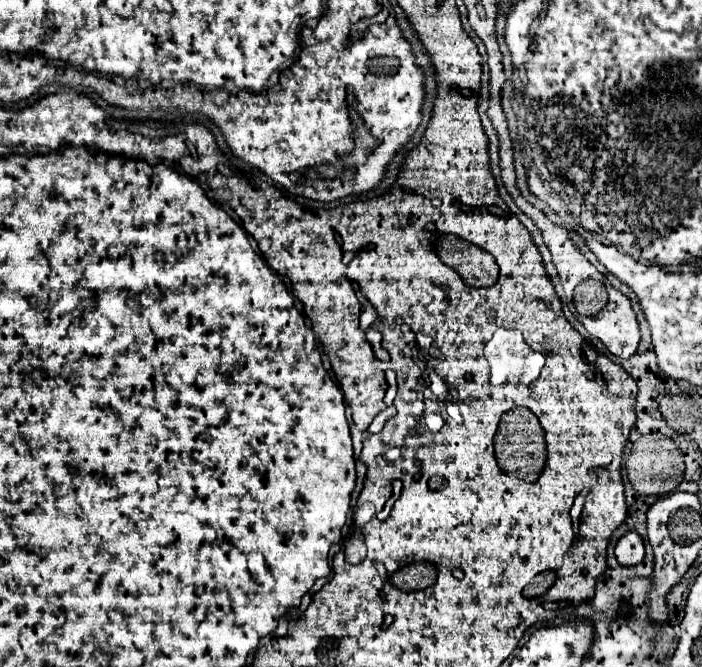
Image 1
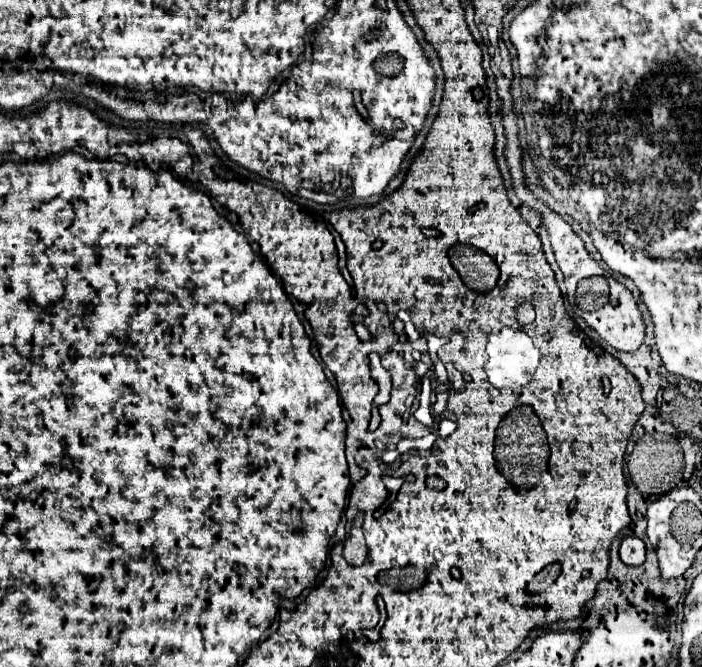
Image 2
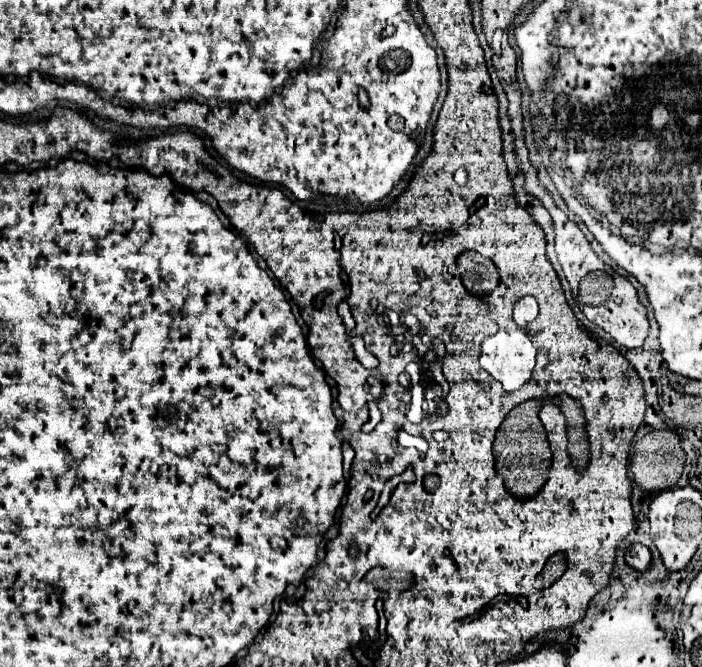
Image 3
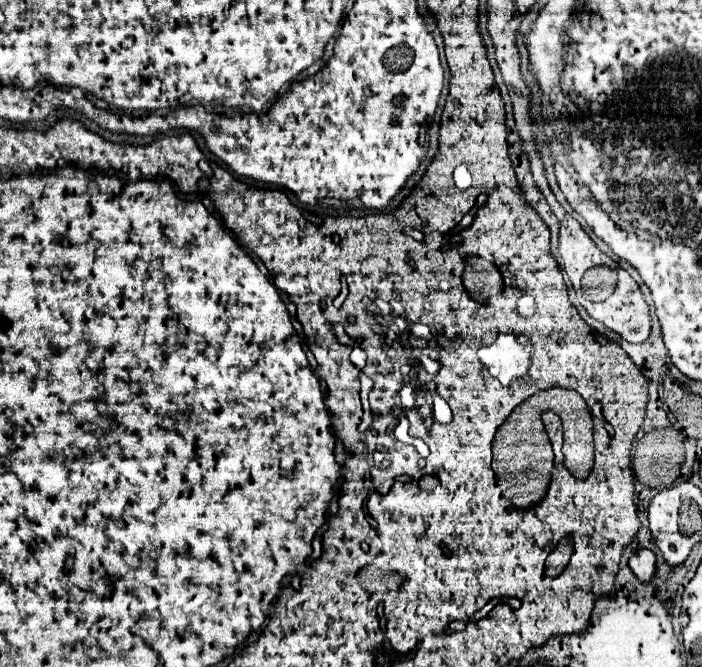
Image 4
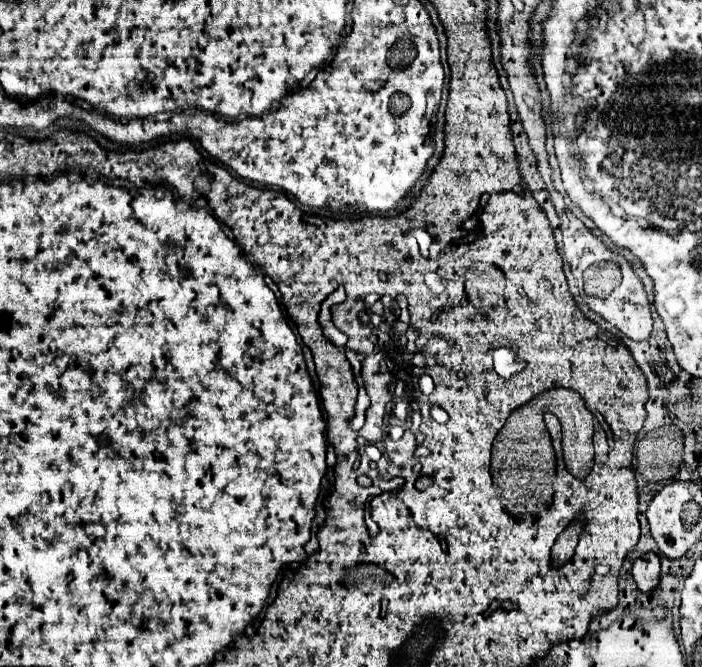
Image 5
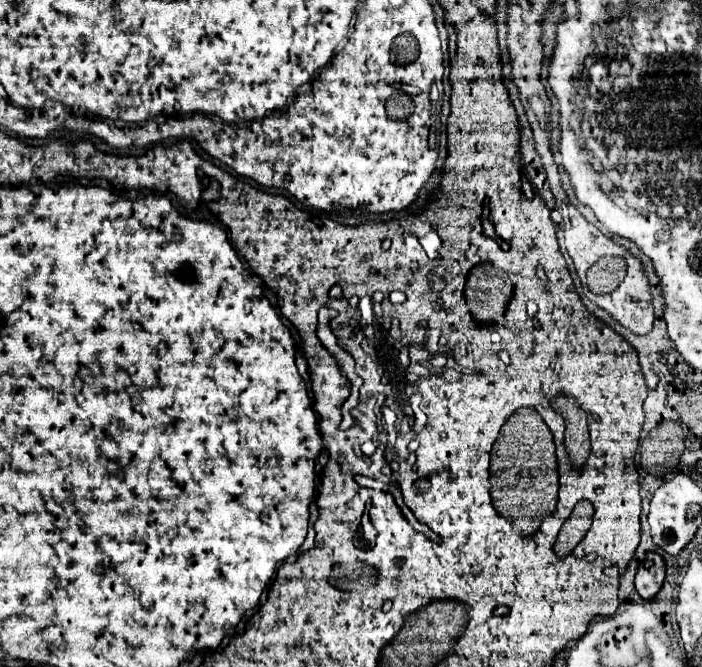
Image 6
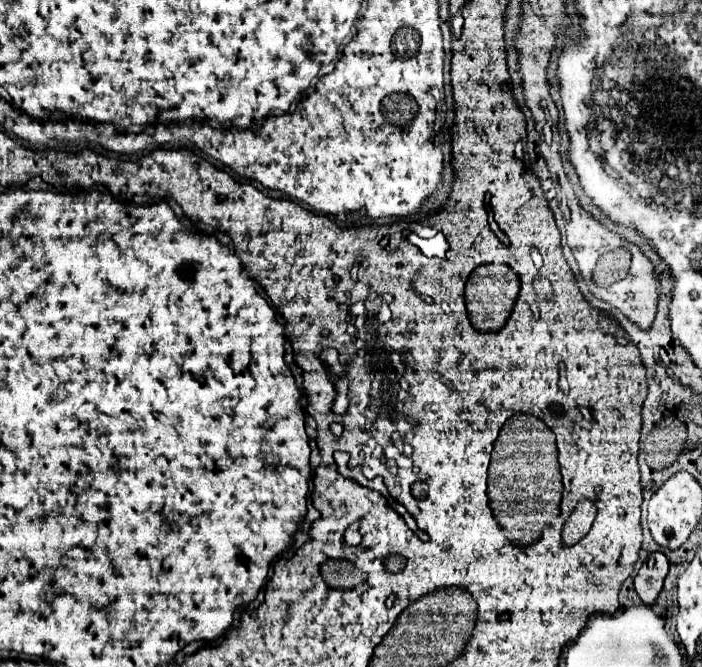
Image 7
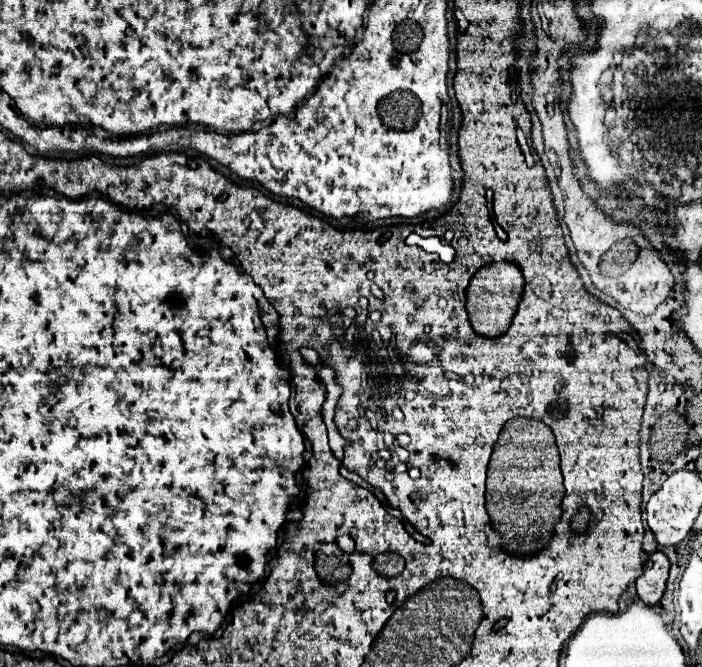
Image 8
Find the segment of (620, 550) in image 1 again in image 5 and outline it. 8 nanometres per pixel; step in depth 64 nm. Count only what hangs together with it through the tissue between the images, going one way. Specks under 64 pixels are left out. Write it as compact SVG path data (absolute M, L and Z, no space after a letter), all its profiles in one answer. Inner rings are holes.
M646 552L632 564L632 576L642 592L654 590L660 580L660 558L654 552Z

